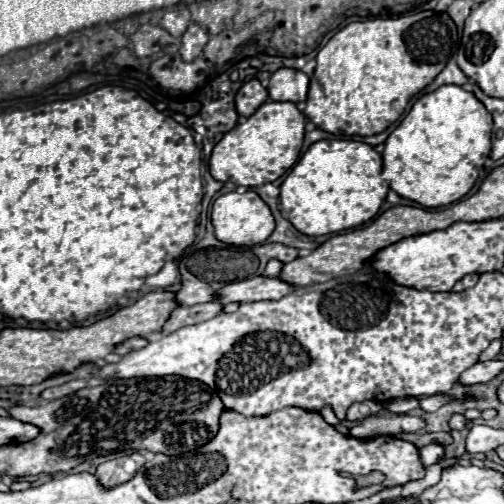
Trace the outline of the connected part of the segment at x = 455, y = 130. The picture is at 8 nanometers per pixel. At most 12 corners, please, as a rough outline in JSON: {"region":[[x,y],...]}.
{"region":[[462,86],[420,96],[384,142],[394,192],[442,208],[490,156]]}

